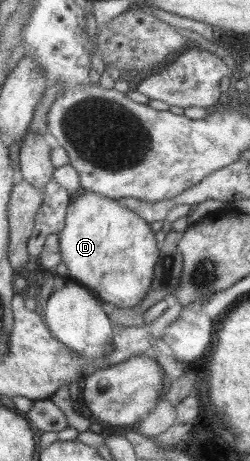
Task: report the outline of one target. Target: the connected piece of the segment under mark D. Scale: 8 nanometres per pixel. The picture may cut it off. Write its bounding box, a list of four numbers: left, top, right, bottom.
[60,191,160,309]

